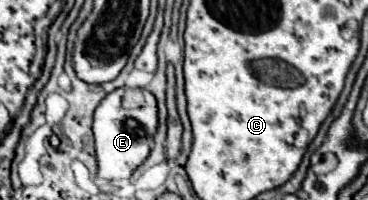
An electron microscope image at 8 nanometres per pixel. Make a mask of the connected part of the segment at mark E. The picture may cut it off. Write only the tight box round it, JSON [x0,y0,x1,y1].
[94,87,158,179]

